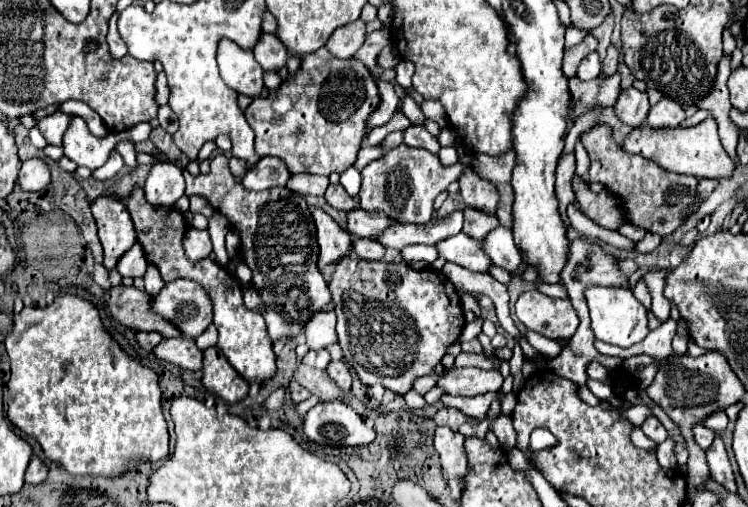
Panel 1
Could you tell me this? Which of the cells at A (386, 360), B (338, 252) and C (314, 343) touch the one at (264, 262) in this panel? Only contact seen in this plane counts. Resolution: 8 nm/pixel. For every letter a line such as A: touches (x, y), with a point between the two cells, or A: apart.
A: touches (329, 292)
B: touches (316, 238)
C: touches (308, 320)

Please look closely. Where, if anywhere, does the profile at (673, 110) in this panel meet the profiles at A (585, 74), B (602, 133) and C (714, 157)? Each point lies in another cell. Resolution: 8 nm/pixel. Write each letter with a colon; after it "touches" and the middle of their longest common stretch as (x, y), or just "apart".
A: apart
B: apart
C: touches (661, 128)

